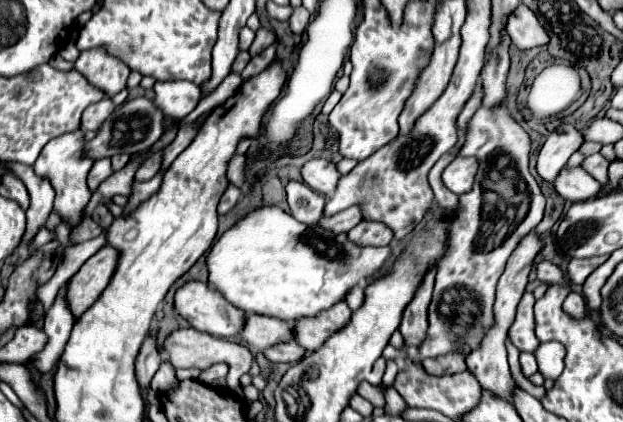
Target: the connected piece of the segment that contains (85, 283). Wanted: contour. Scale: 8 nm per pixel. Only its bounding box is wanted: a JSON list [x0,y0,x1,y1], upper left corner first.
[67,246,119,318]

